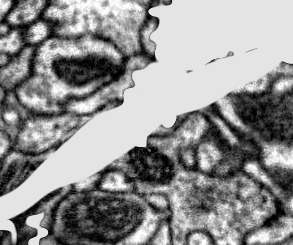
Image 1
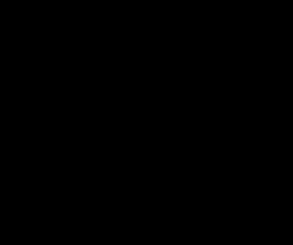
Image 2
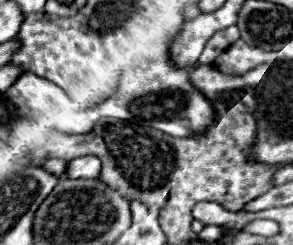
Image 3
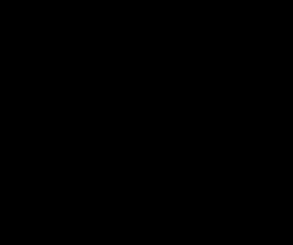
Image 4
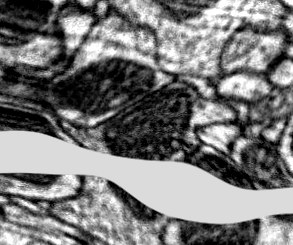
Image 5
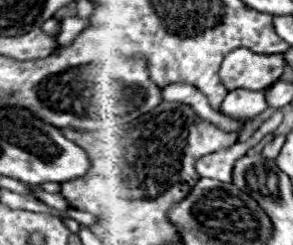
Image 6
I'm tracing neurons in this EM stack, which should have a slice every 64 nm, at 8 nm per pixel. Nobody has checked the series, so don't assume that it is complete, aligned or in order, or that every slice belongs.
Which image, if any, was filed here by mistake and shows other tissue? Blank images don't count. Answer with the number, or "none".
none

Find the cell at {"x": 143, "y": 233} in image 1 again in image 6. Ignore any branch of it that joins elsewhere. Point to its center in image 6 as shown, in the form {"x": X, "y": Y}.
{"x": 222, "y": 223}

